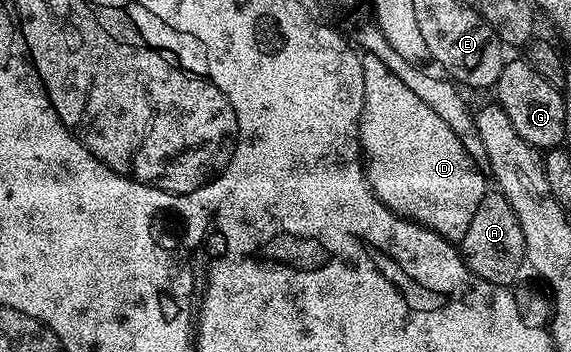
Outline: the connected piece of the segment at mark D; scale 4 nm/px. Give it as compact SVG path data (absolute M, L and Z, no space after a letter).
M362 54L361 64L365 100L357 138L361 144L365 177L373 196L401 218L412 219L420 227L439 233L450 243L460 244L471 225L471 217L475 217L475 209L479 209L479 201L483 201L485 196L486 172L477 166L467 149L463 149L463 141L455 137L455 129L450 129L417 94L407 89L407 85L403 85L403 81L399 81L399 77L379 61L379 57Z

